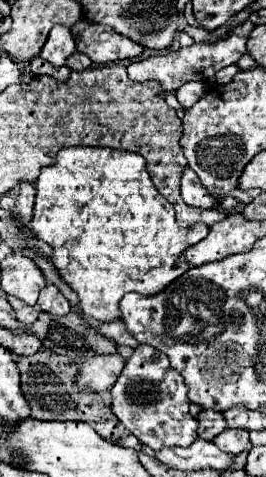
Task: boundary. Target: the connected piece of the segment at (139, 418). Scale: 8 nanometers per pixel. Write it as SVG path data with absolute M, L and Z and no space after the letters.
M138 345L126 361L124 371L110 389L110 409L118 421L154 451L168 447L190 447L198 439L198 421L190 415L190 399L184 377L170 367L168 357L148 345Z

